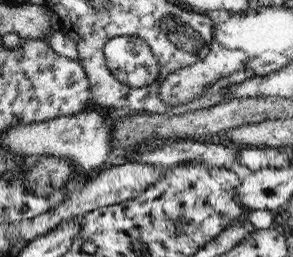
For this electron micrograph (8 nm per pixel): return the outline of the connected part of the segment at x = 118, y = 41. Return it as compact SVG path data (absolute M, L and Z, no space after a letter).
M118 36L103 45L108 71L128 87L146 86L157 79L158 60L138 36Z

